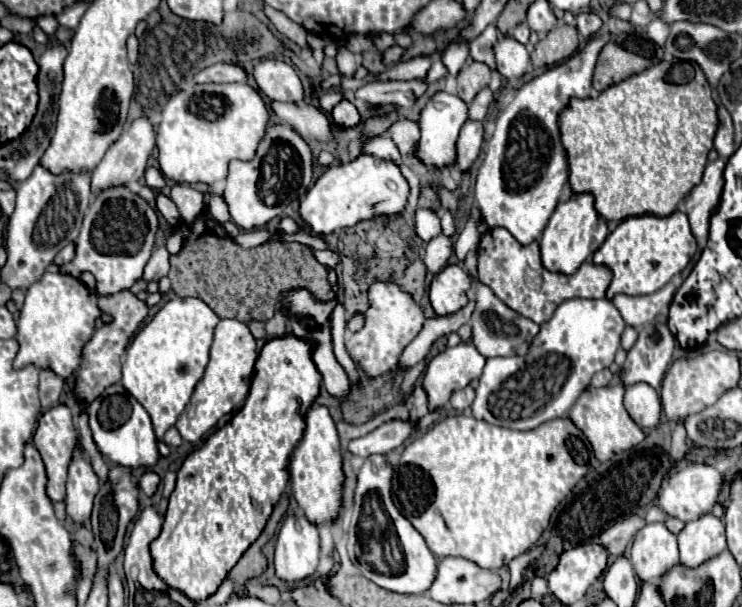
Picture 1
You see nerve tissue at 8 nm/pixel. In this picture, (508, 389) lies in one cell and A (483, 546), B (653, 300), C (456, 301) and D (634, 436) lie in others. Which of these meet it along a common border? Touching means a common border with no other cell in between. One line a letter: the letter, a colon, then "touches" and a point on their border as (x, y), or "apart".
A: touches (515, 429)
B: touches (618, 311)
C: apart
D: touches (576, 400)

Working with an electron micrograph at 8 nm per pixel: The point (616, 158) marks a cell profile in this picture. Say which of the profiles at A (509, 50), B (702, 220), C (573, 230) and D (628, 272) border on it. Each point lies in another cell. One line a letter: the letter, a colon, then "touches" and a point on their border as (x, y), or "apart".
A: apart
B: touches (699, 183)
C: touches (593, 205)
D: touches (645, 215)

